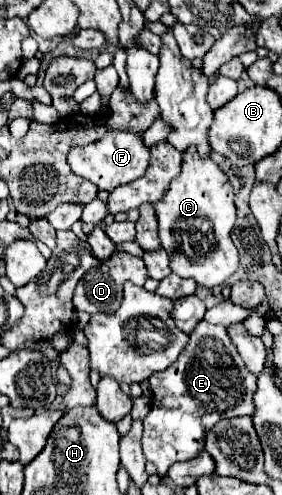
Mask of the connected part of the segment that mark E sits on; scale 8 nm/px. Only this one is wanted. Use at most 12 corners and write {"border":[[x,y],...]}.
{"border":[[200,321],[150,375],[146,459],[166,477],[220,419],[254,413],[256,375]]}

